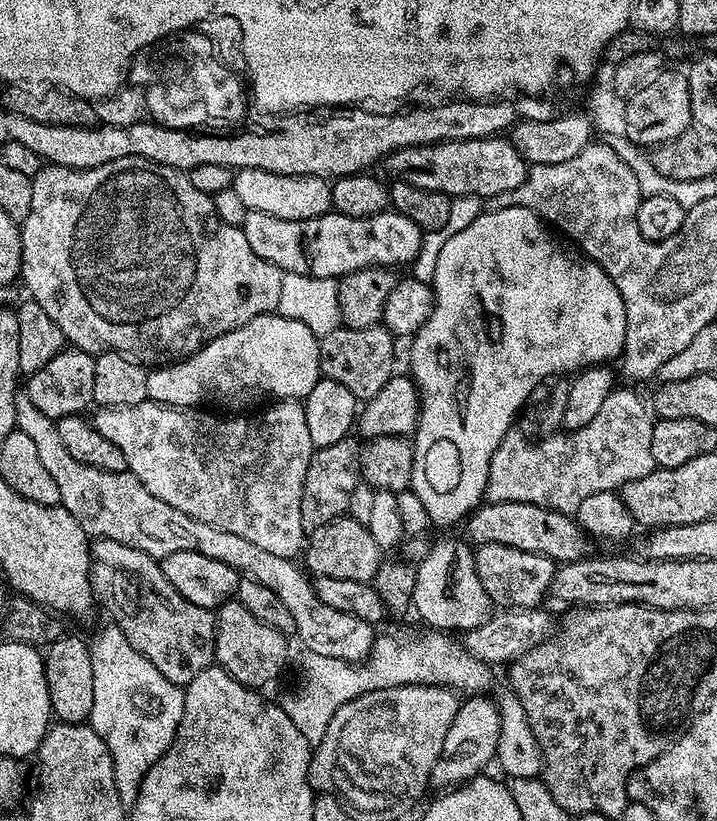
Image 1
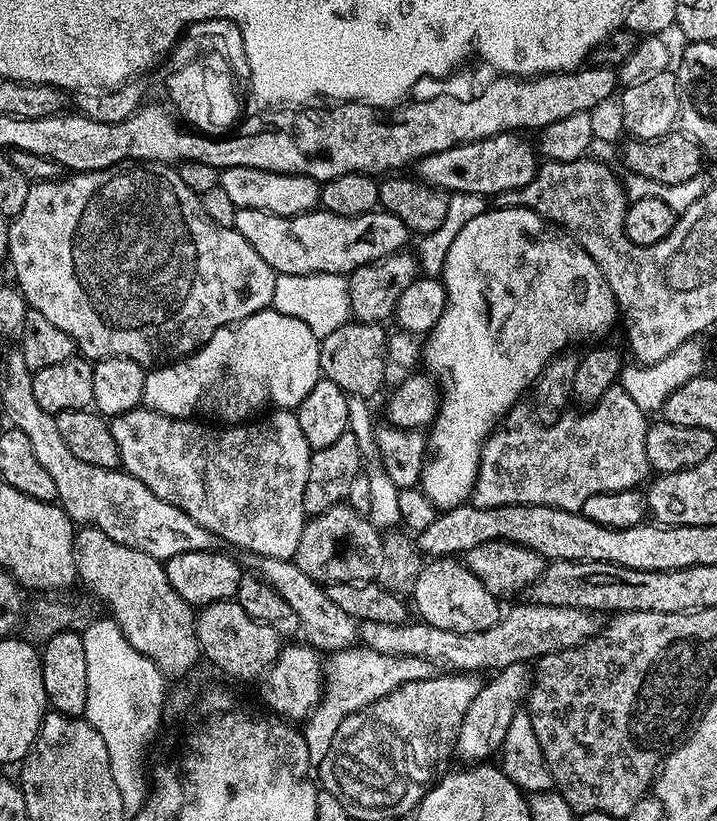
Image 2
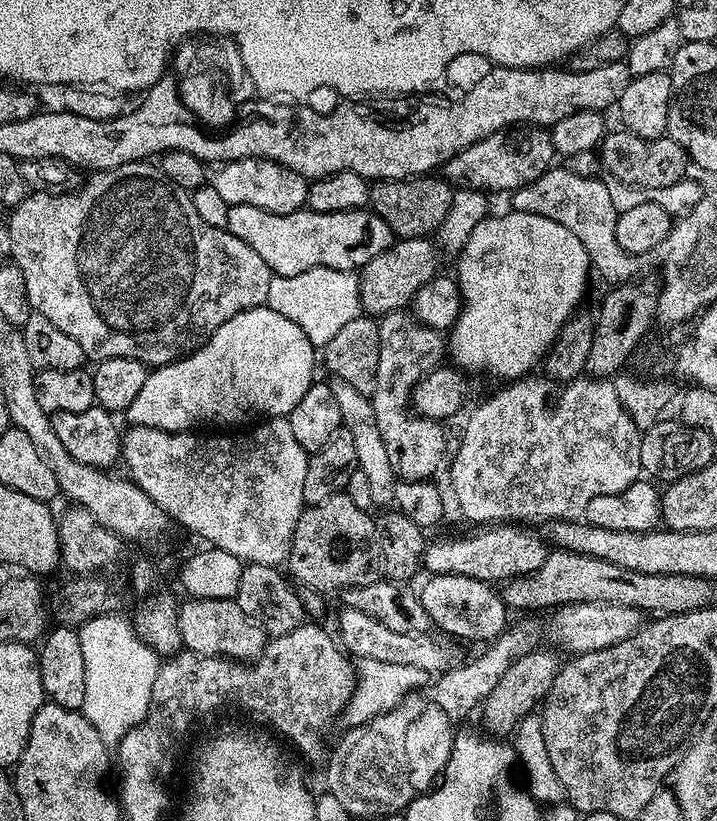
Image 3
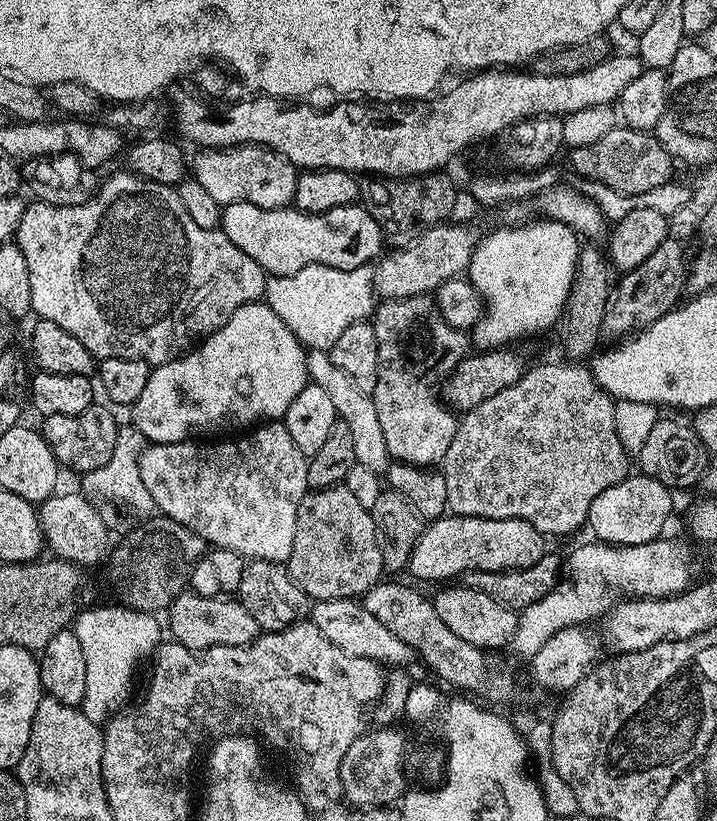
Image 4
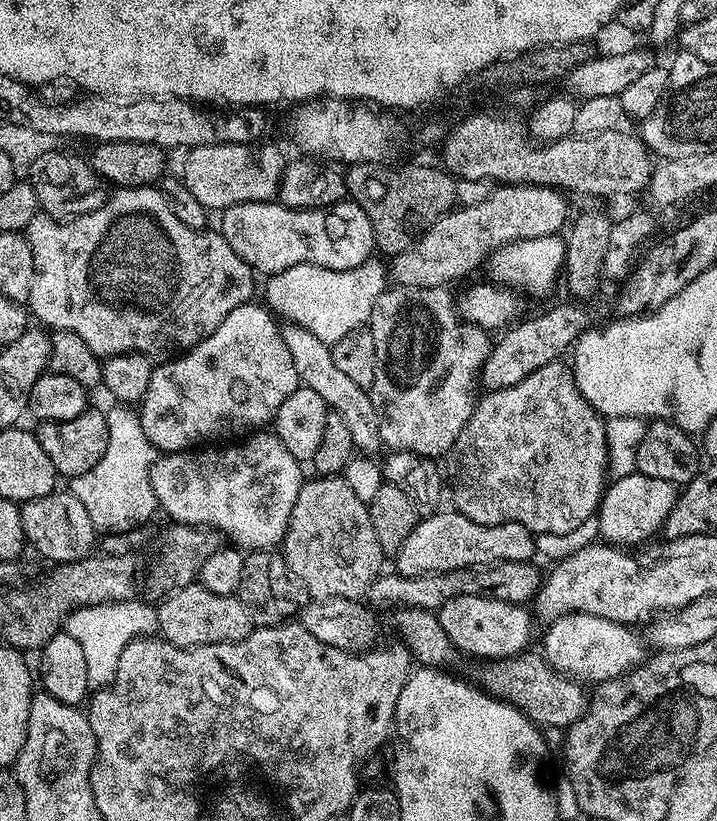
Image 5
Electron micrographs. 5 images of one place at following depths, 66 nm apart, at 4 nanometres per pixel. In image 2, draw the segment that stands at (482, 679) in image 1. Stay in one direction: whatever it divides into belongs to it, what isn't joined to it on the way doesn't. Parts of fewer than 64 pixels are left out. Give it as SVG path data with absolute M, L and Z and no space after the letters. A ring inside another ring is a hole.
M353 646L331 653L330 658L325 659L322 664L321 698L316 703L316 709L302 724L309 765L319 766L322 758L326 758L338 734L338 726L350 714L391 696L395 688L406 682L425 680L433 674L432 661L422 658L378 654L363 646Z

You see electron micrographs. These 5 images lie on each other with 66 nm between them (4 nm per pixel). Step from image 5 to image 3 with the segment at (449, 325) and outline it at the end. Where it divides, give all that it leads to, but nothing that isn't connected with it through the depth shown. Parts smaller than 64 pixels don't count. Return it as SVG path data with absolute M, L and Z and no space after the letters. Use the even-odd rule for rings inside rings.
M401 310L379 317L380 345L378 346L378 378L374 382L374 390L370 397L374 406L374 419L378 421L378 430L382 434L382 442L386 445L386 454L390 458L390 466L396 477L402 480L426 480L435 477L440 463L444 460L444 451L448 448L448 440L444 437L445 425L439 420L431 420L426 416L417 416L410 405L412 387L426 374L441 367L446 356L446 340L441 333L427 328L420 323L411 311Z

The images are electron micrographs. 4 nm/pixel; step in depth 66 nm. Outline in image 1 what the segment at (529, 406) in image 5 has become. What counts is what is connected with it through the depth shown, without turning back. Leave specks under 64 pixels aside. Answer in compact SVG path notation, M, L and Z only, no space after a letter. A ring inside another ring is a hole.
M623 386L617 387L598 410L590 426L536 438L531 444L519 430L507 432L490 458L489 501L530 502L550 510L575 514L590 494L616 492L626 482L642 478L658 467L650 451L654 417L644 404Z

